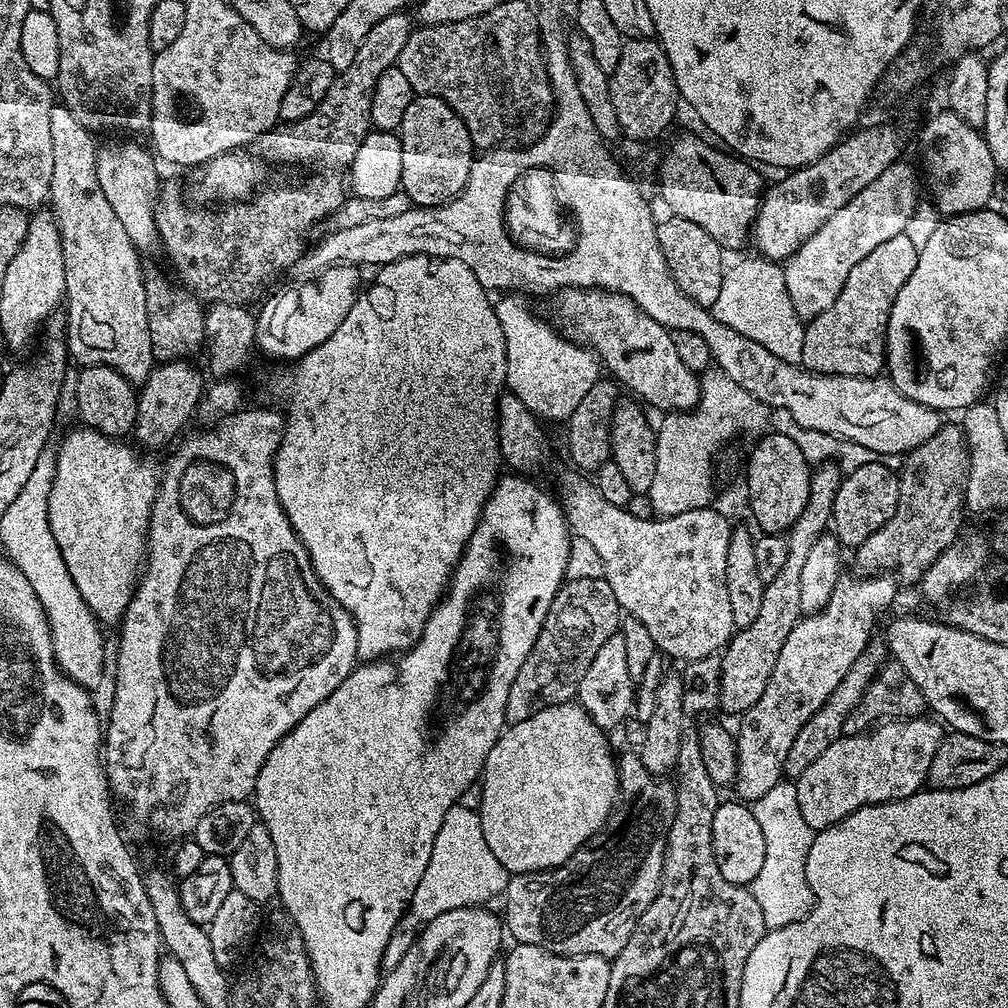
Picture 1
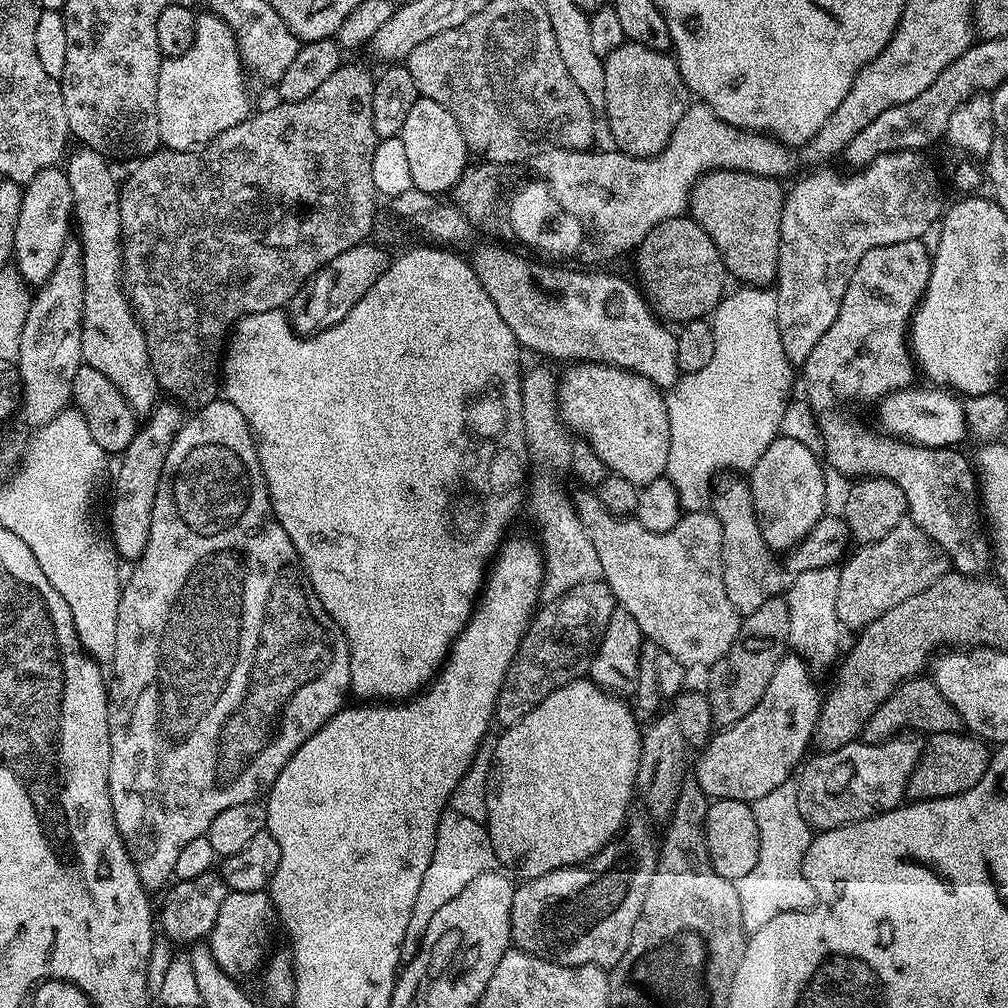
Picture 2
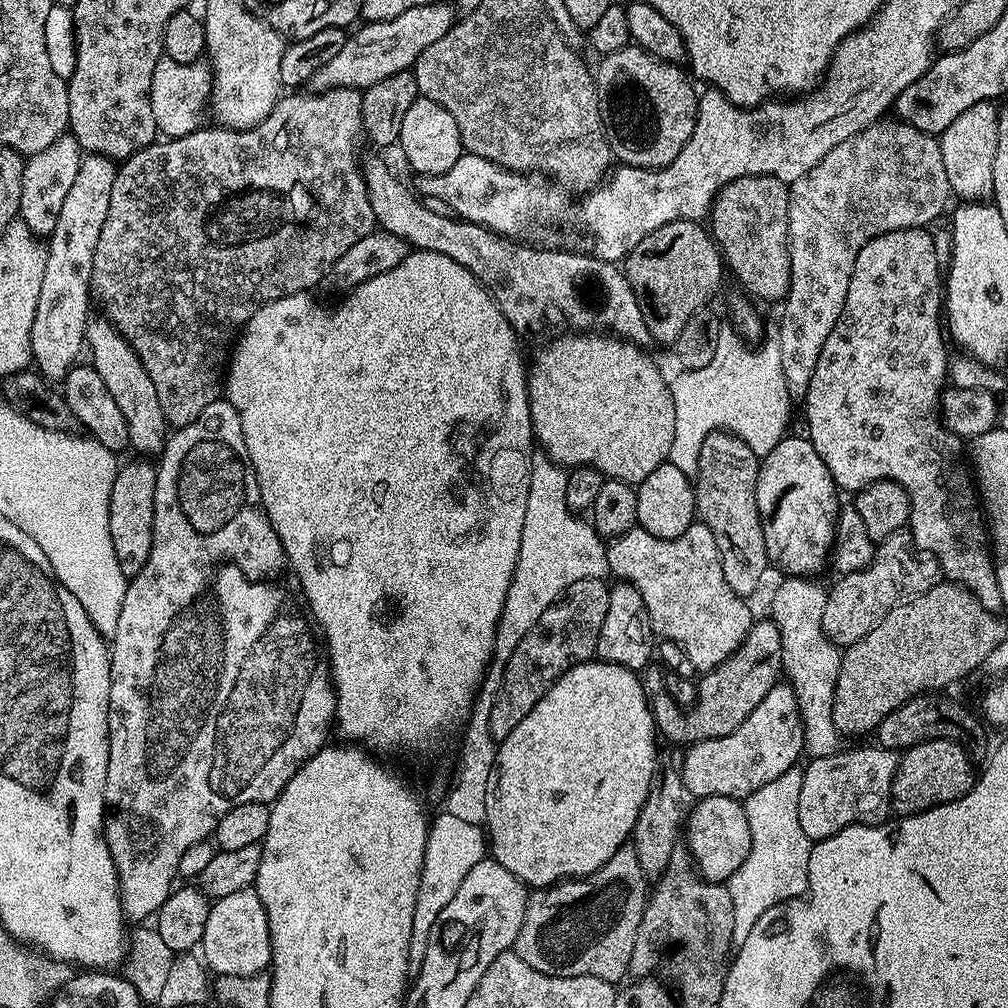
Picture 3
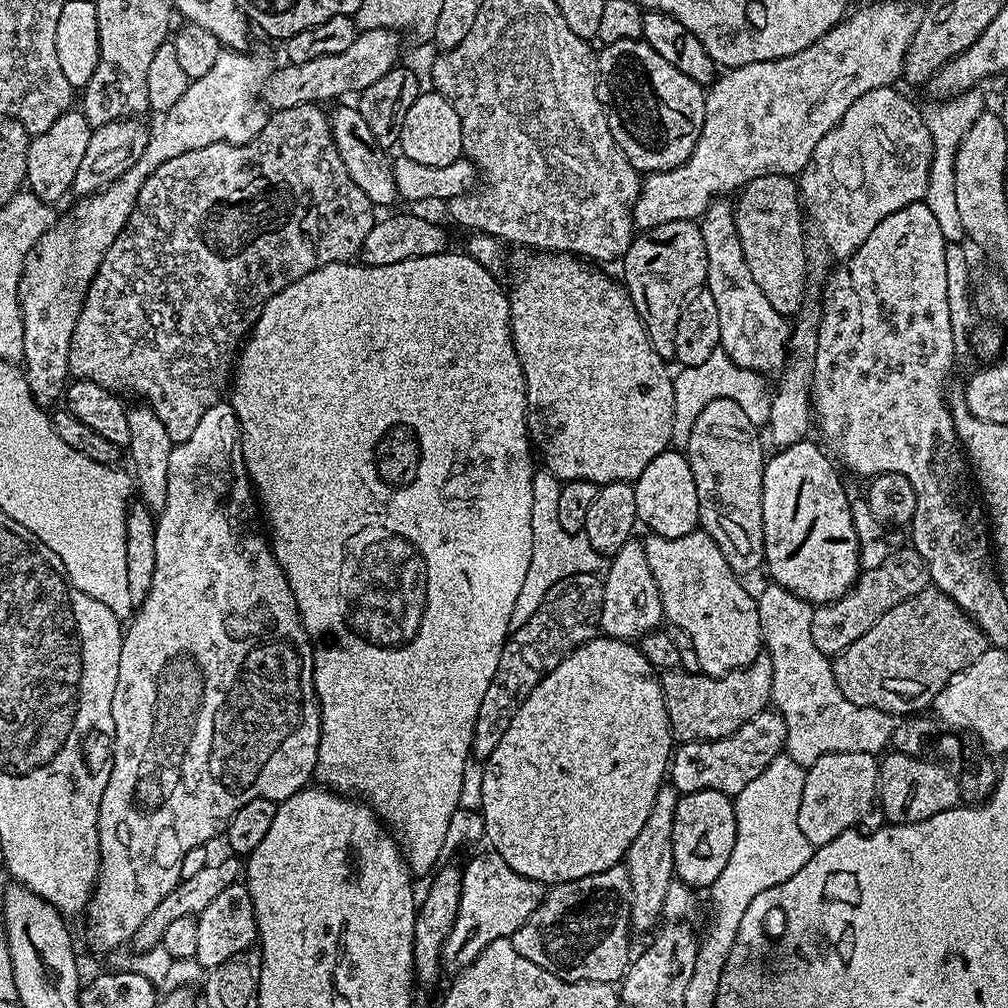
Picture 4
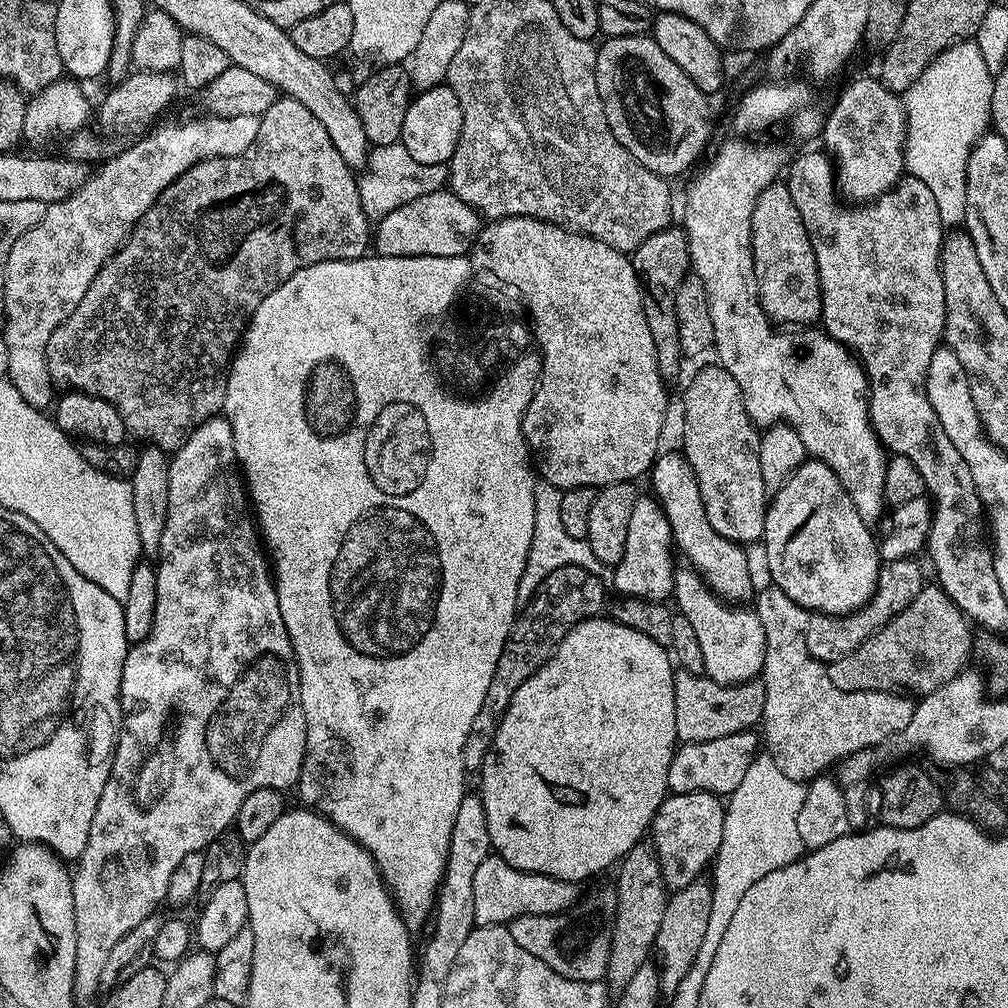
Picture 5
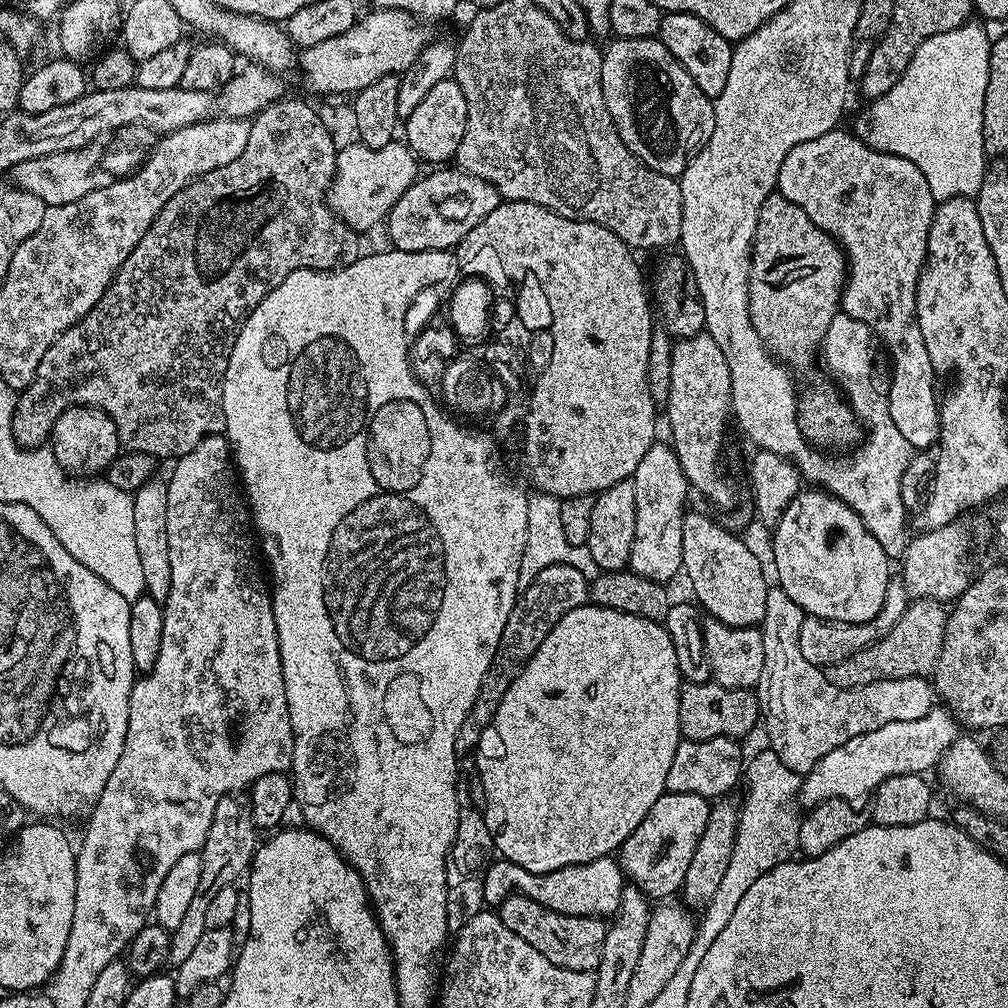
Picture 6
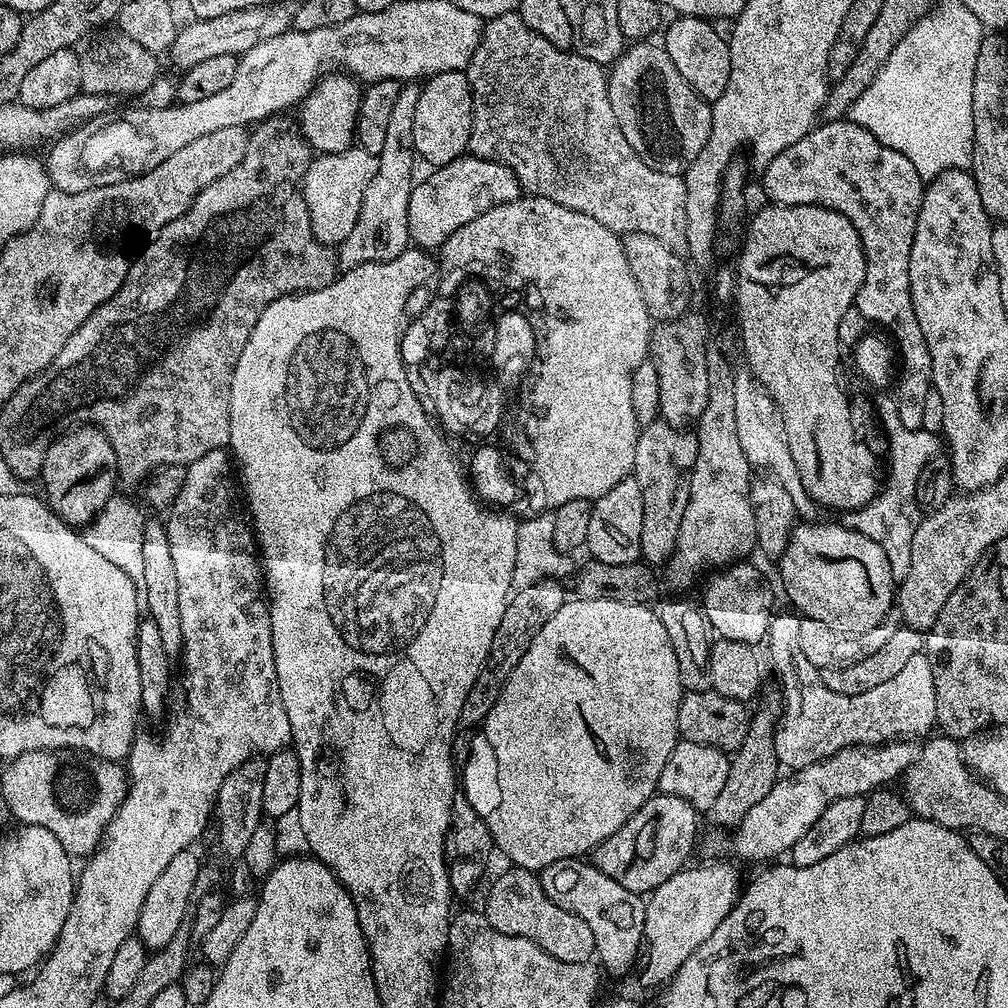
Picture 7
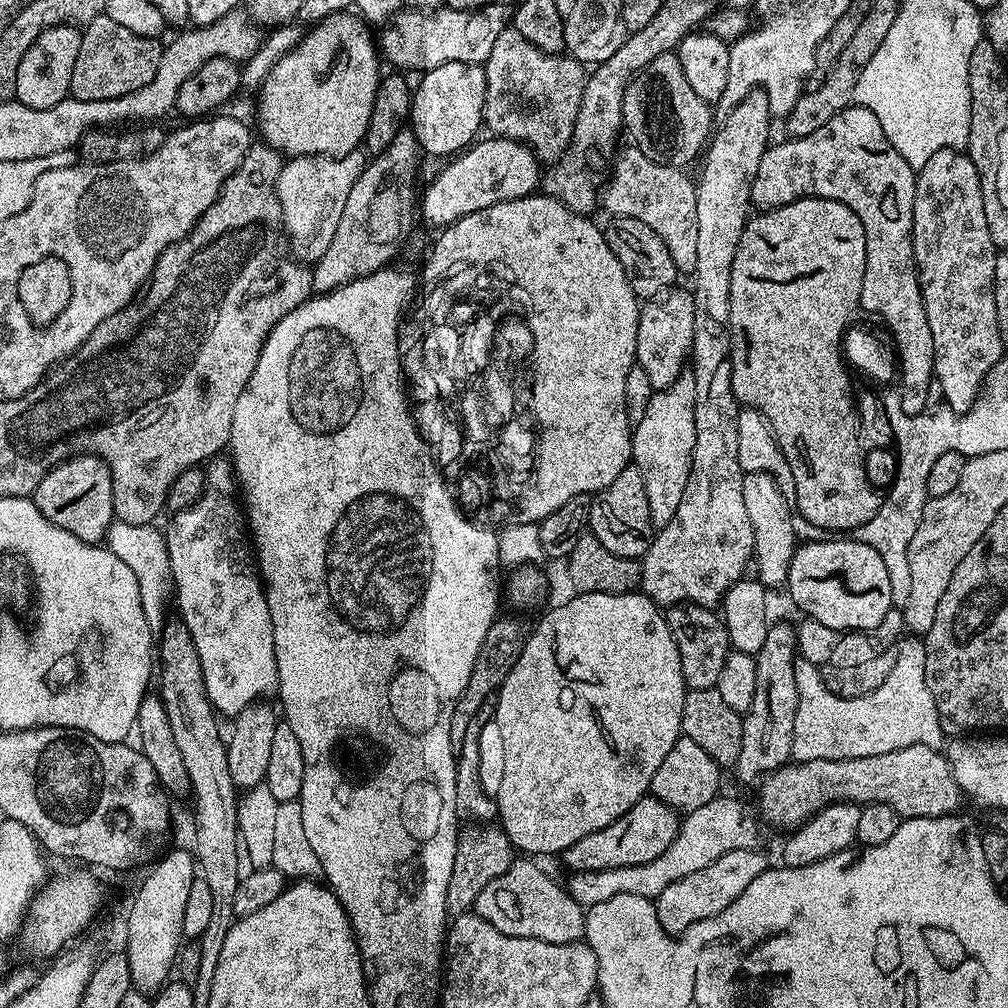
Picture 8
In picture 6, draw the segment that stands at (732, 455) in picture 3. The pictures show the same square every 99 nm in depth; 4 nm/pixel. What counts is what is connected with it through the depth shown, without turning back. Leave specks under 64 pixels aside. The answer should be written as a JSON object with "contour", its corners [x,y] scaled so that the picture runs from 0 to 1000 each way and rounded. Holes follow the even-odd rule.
{"contour":[[[698,327],[688,334],[672,336],[667,342],[665,395],[661,402],[663,425],[667,428],[665,443],[671,447],[684,481],[706,499],[722,505],[727,503],[730,490],[718,477],[714,447],[718,444],[718,428],[722,425],[725,404],[724,363],[720,363],[712,339]]]}

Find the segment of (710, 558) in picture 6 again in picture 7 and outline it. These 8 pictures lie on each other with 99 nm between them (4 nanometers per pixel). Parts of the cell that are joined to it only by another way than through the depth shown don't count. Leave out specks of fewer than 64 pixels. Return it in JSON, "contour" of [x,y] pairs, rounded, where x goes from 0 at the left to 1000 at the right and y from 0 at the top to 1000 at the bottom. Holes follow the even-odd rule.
{"contour":[[[744,558],[721,561],[699,574],[694,600],[707,626],[715,634],[740,637],[747,641],[755,640],[761,634],[763,617],[768,605],[766,587],[761,576],[763,574]]]}

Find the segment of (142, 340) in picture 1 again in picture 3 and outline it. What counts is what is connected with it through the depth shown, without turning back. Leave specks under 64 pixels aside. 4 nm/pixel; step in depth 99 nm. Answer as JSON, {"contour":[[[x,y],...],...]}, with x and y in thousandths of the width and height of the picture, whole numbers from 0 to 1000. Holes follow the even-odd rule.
{"contour":[[[106,315],[88,316],[83,327],[85,349],[93,367],[97,367],[101,379],[105,379],[105,387],[109,387],[117,407],[121,407],[121,415],[125,415],[125,431],[132,449],[143,454],[155,454],[163,446],[163,438],[169,432],[169,422],[161,407],[161,399],[157,395],[157,387],[153,387],[153,379],[149,379],[149,371],[145,371],[145,363],[137,355],[137,351],[125,339],[125,335],[115,327],[111,318]]]}

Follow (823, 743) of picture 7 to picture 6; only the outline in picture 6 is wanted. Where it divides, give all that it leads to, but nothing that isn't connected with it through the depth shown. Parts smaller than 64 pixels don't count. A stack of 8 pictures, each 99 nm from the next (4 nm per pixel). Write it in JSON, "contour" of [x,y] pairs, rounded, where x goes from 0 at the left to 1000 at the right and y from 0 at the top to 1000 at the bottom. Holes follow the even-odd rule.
{"contour":[[[772,581],[763,582],[760,609],[754,623],[758,642],[756,673],[752,680],[756,722],[762,725],[761,741],[765,746],[772,748],[774,755],[784,764],[795,768],[802,767],[813,753],[823,748],[823,744],[831,744],[831,740],[843,736],[843,732],[871,724],[871,720],[879,720],[879,716],[903,716],[907,712],[915,712],[915,708],[927,701],[926,680],[915,671],[876,675],[854,683],[832,683],[824,679],[814,664],[796,653],[796,641],[792,641],[792,625],[796,625],[799,610],[792,597],[780,589],[780,585]]]}

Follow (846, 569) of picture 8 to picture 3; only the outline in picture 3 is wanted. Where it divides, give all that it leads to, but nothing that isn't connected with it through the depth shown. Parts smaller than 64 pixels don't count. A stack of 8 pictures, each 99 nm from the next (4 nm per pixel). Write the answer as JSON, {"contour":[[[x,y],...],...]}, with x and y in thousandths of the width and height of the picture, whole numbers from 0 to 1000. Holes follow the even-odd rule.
{"contour":[[[779,432],[778,436],[754,457],[750,479],[752,510],[760,534],[760,550],[782,571],[809,572],[823,556],[825,538],[829,535],[831,485],[819,458],[797,432]]]}

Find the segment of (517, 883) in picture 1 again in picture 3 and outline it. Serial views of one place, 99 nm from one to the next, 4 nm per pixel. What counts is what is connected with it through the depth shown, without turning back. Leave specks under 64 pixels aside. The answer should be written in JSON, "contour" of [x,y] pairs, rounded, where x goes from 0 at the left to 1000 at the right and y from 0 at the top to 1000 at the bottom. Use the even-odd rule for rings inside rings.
{"contour":[[[627,839],[614,841],[601,859],[589,863],[584,869],[564,871],[543,881],[531,882],[522,895],[522,907],[514,923],[510,938],[512,948],[530,958],[530,962],[538,962],[538,966],[588,968],[610,977],[624,967],[625,946],[629,946],[629,931],[633,931],[633,919],[643,896],[644,884],[644,870],[640,869],[637,855],[633,855],[633,847]]]}

